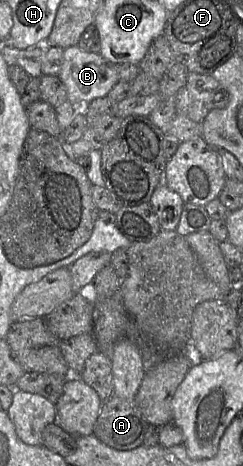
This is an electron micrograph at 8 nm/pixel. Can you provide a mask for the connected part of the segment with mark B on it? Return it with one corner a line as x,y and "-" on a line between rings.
77,45
65,48
58,77
66,87
68,101
77,107
82,107
96,98
107,96
119,81
117,65
119,64
106,60
99,53
86,52

